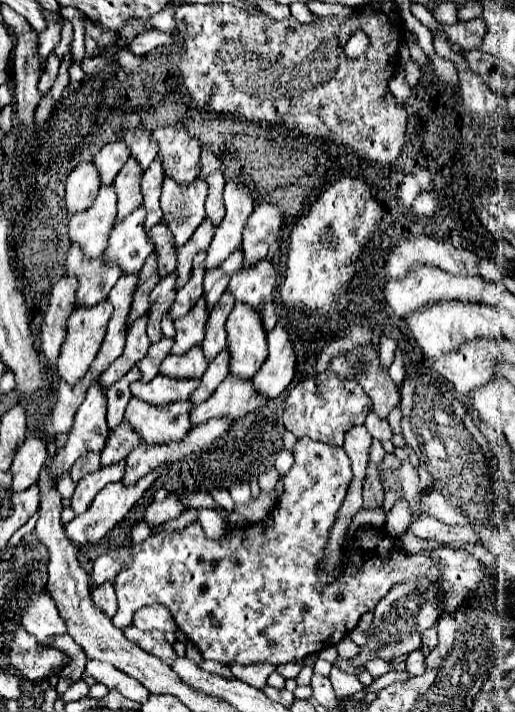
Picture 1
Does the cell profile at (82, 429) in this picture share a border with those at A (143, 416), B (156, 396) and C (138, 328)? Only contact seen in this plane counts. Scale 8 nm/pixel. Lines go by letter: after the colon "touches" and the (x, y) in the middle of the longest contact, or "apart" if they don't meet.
A: apart
B: apart
C: touches (101, 385)

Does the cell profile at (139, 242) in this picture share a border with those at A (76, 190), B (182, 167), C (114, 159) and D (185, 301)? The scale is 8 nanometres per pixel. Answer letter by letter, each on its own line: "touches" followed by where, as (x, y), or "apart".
A: apart
B: apart
C: apart
D: apart

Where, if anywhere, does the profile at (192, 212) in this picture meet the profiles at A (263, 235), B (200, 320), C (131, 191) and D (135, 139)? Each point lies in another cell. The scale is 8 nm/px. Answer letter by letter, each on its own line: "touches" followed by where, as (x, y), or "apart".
A: apart
B: apart
C: apart
D: apart

